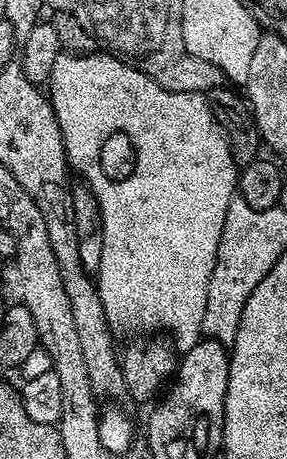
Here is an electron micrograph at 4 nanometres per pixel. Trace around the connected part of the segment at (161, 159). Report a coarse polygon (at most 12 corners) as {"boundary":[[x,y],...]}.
{"boundary":[[56,57],[111,331],[203,338],[239,164],[201,91]]}

